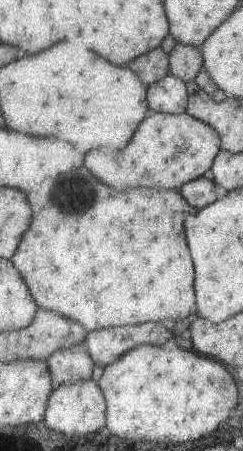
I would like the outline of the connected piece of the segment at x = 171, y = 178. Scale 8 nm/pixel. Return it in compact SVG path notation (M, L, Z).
M149 112L147 117L137 125L137 131L133 133L127 147L121 151L117 149L93 149L85 155L85 167L105 185L113 189L127 189L127 187L163 187L179 191L184 183L189 183L201 177L207 169L210 169L213 159L221 150L220 139L217 132L202 121L189 117L186 112L175 114Z

